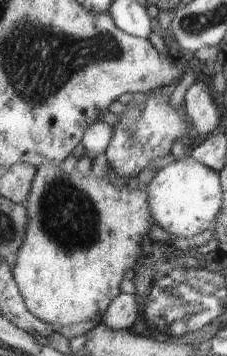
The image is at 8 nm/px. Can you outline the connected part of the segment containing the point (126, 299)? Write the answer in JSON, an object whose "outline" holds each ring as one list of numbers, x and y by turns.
{"outline":[[121,293,121,296,113,298,113,303,109,304,109,308,98,322,111,330,132,328,136,320,141,317,140,306,141,302,136,295]]}

